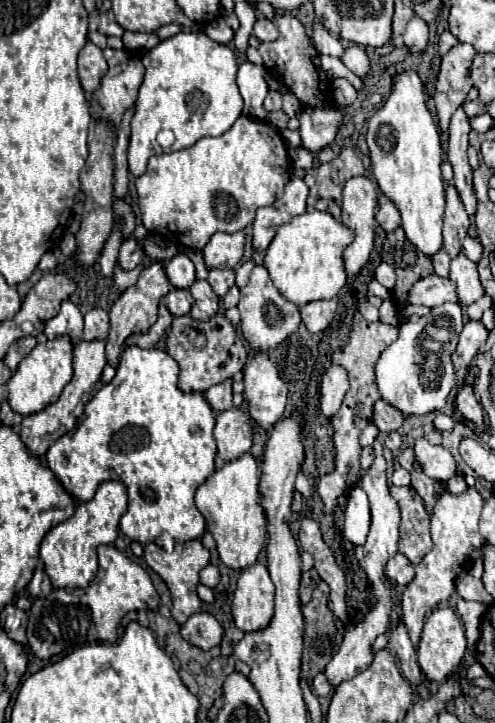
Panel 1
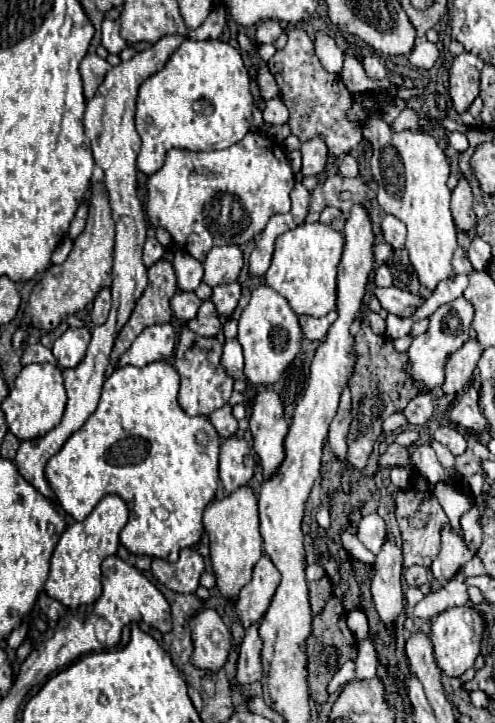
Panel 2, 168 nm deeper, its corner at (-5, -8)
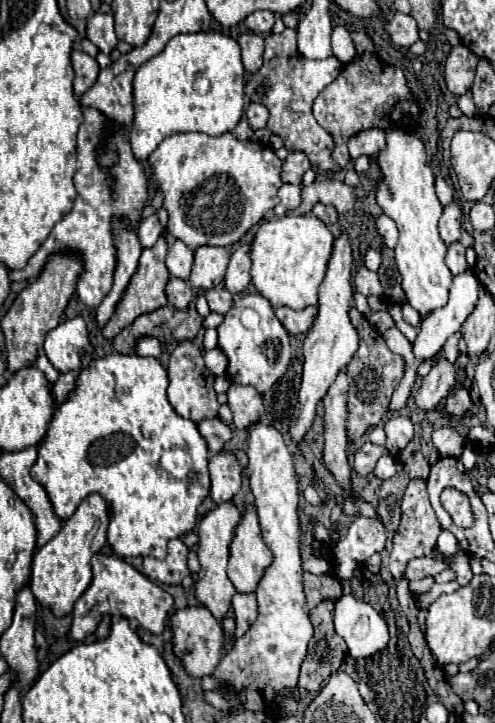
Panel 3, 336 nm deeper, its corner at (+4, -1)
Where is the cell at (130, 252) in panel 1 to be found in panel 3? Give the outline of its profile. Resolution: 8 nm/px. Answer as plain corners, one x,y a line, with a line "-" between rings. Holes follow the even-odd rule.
150,215
148,219
140,221
140,225
138,225
138,239
140,239
140,245
144,249
152,247
158,241
160,235
162,235
162,227
160,227
156,215

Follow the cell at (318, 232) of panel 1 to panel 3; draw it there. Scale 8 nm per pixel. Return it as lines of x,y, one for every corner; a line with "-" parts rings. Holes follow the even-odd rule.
296,209
291,214
294,215
260,225
250,251
250,275
258,293
268,297
274,307
288,305
290,309
306,309
318,305
318,285
326,273
334,235
314,215
298,215

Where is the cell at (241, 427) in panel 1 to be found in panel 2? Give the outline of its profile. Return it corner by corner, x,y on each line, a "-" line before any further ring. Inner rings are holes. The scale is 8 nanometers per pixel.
231,436
221,442
221,454
219,454
219,478
225,490
225,496
235,492
237,488
249,484
255,472
255,456
249,448
249,444
239,438

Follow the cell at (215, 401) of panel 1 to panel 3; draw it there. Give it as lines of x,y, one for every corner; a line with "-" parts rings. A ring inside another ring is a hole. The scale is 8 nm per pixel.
210,417
210,419
200,421
198,431
204,435
204,439
208,443
208,449
212,453
218,453
224,447
224,443
232,437
230,427
220,417

